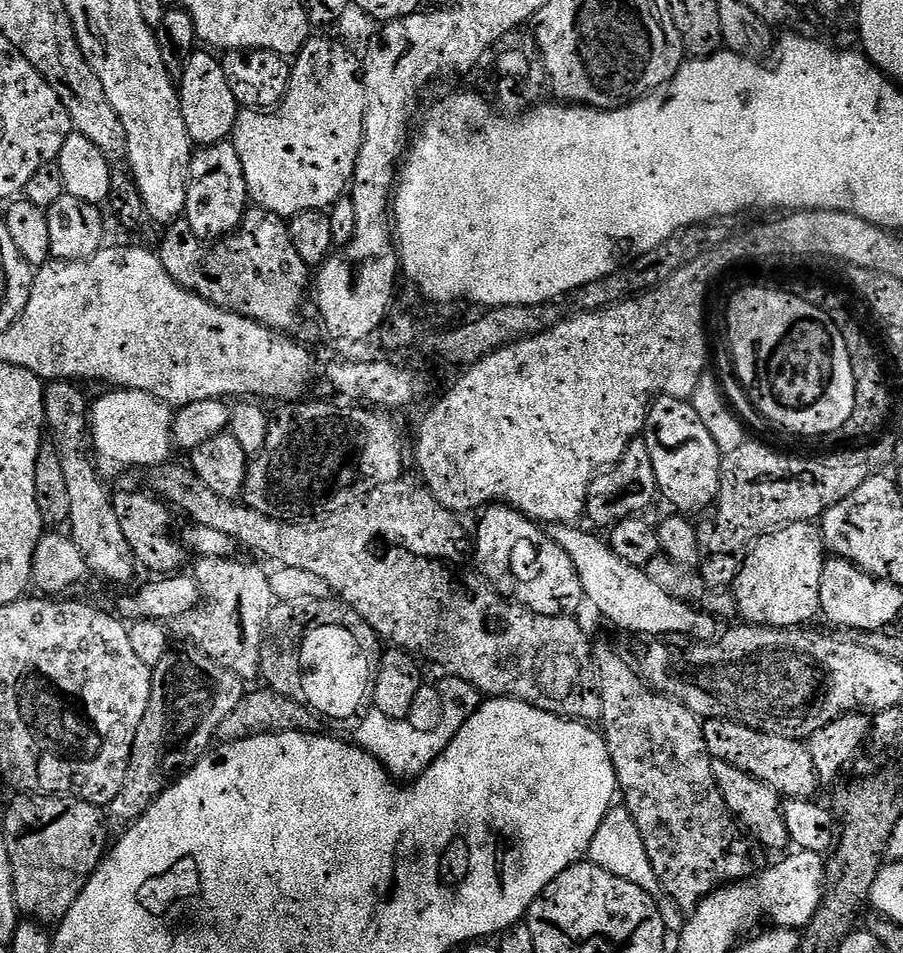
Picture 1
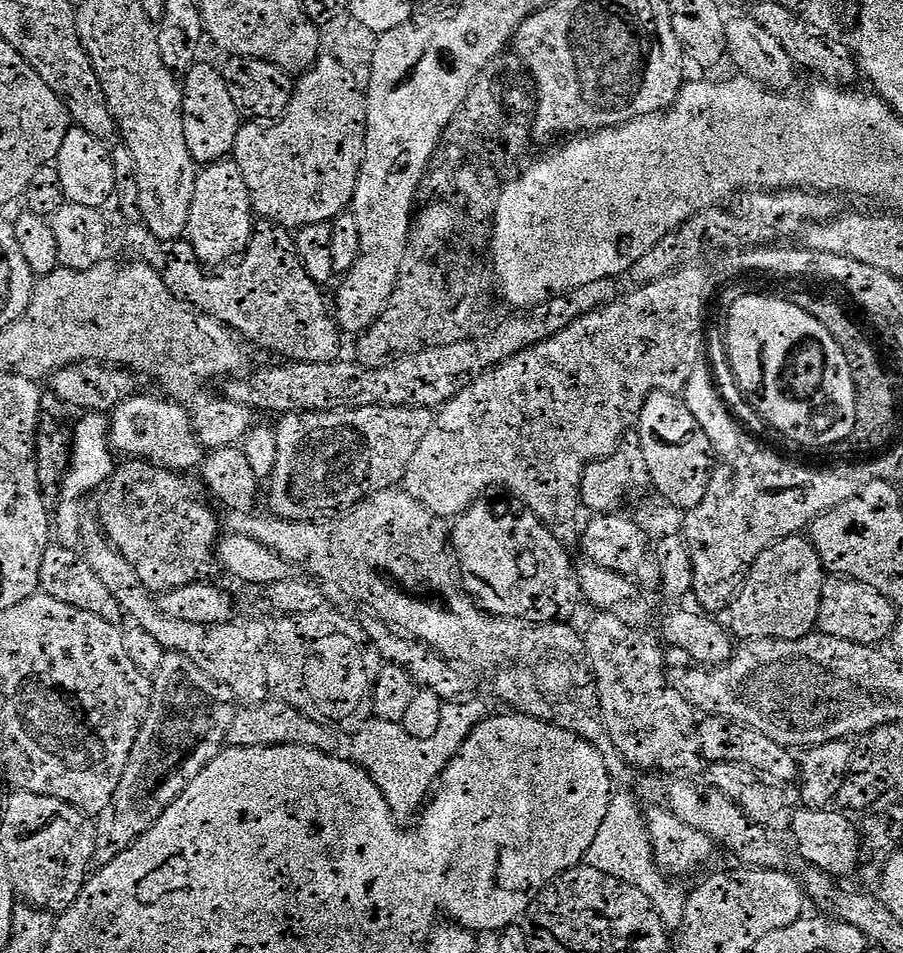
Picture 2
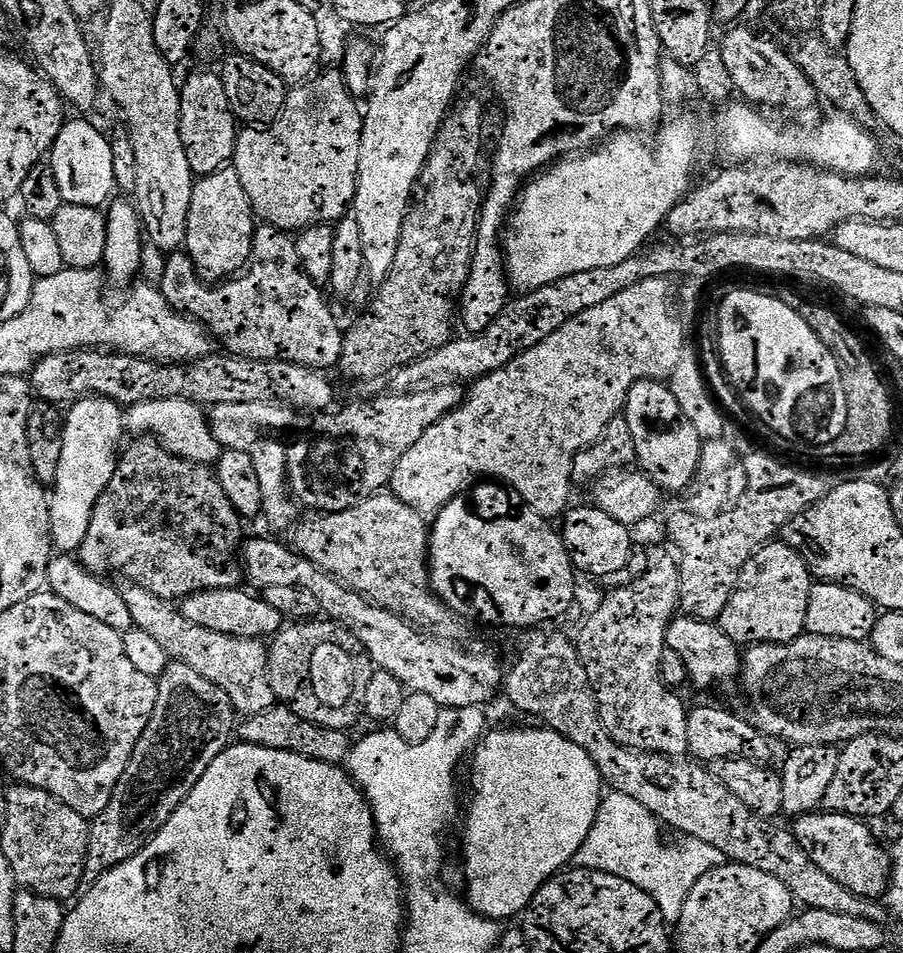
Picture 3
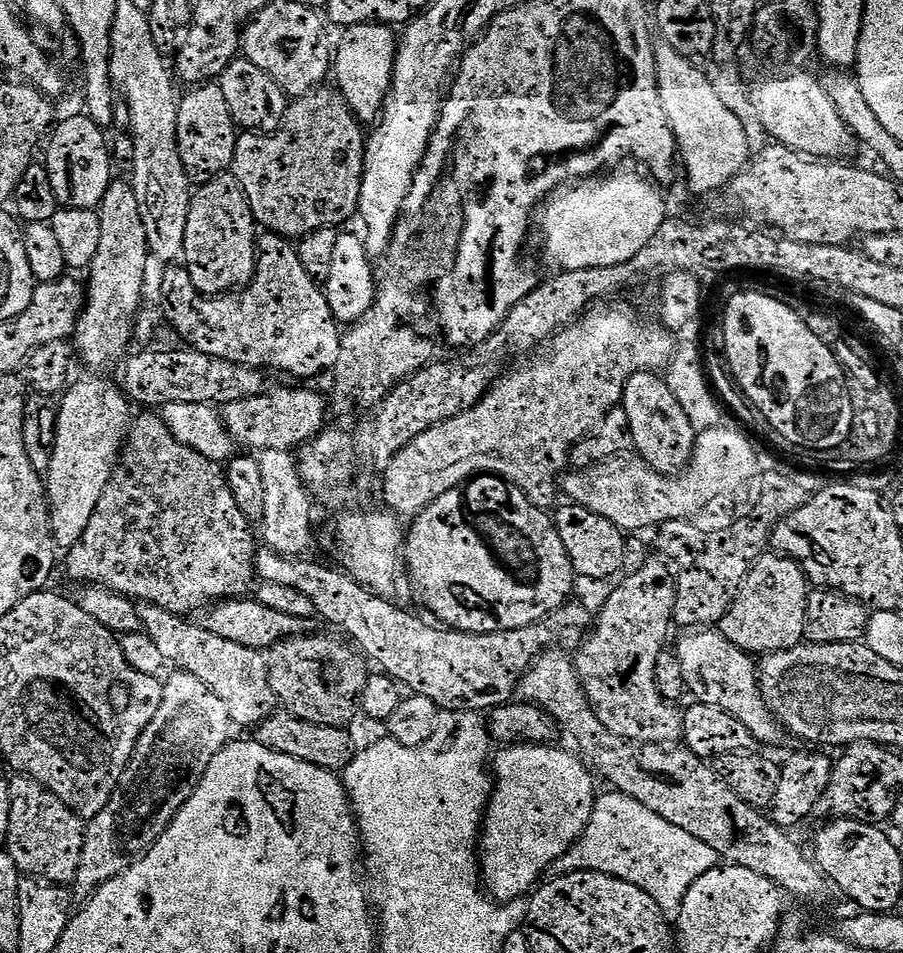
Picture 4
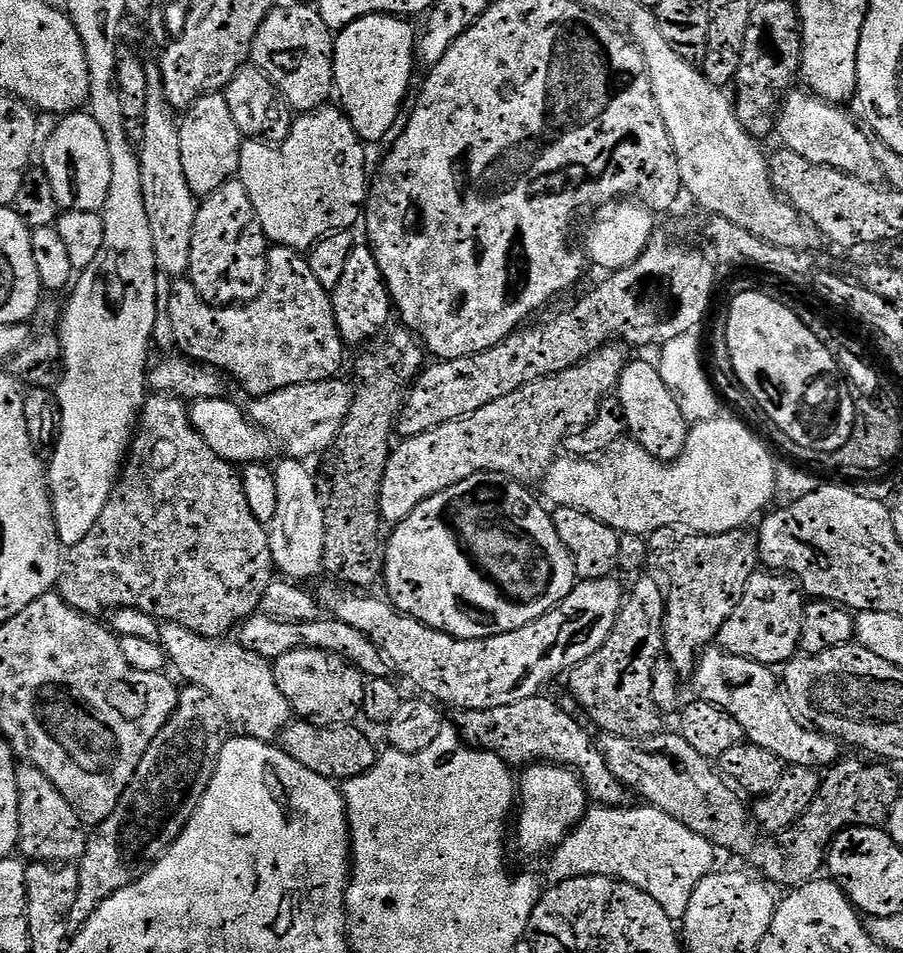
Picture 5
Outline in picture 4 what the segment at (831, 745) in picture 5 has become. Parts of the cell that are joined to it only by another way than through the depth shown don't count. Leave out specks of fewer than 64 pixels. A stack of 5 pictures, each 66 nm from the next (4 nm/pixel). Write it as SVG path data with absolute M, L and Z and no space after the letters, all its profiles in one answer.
M692 630L684 634L678 655L684 667L687 691L693 692L699 703L718 706L734 714L734 718L750 730L753 741L776 744L786 736L784 725L773 717L772 709L764 701L757 661L734 642L728 641L719 630Z

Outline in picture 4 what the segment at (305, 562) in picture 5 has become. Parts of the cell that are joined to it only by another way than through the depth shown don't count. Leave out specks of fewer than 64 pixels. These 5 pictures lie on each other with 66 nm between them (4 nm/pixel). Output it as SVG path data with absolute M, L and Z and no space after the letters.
M268 449L259 455L262 482L265 483L266 507L260 529L263 543L284 556L299 557L312 540L312 497L298 472L291 451Z

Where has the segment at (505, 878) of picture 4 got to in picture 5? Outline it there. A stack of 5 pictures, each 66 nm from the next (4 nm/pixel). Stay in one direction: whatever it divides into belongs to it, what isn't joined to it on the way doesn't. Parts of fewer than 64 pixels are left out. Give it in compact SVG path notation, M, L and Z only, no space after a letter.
M533 762L521 772L524 773L518 776L518 815L514 820L514 840L516 836L517 846L528 856L536 856L539 852L551 853L588 811L590 797L584 790L584 783L571 768L553 762Z

